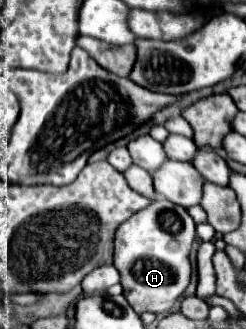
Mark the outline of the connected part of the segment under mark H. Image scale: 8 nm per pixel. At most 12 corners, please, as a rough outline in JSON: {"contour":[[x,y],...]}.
{"contour":[[156,199],[116,231],[136,313],[170,311],[192,275],[196,225]]}

